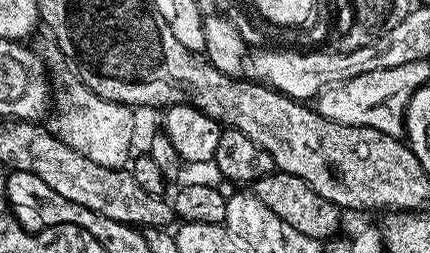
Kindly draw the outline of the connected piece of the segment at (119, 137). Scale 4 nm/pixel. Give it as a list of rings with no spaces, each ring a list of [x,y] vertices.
[[[72,71],[61,76],[61,93],[56,93],[47,127],[71,150],[83,154],[83,158],[91,158],[91,162],[99,162],[99,166],[124,169],[134,155],[133,149],[133,112],[127,104],[116,104],[110,100],[99,98]]]

